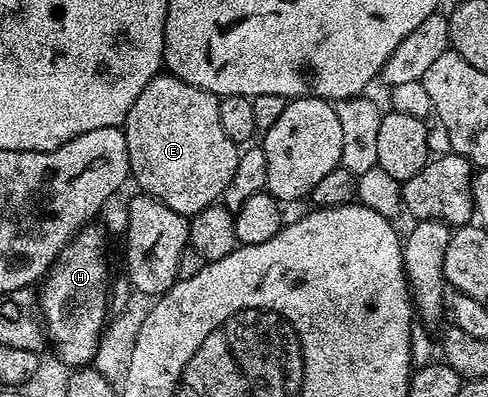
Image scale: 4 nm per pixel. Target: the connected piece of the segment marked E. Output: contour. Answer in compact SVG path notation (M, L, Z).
M162 71L151 79L151 83L147 83L147 87L143 87L143 91L139 91L139 99L131 103L123 128L129 172L132 180L137 180L136 188L140 192L159 199L171 207L171 211L186 215L203 211L203 207L224 198L227 183L231 183L231 175L235 175L239 145L227 139L223 123L219 123L219 98L216 93L203 91L168 71Z

